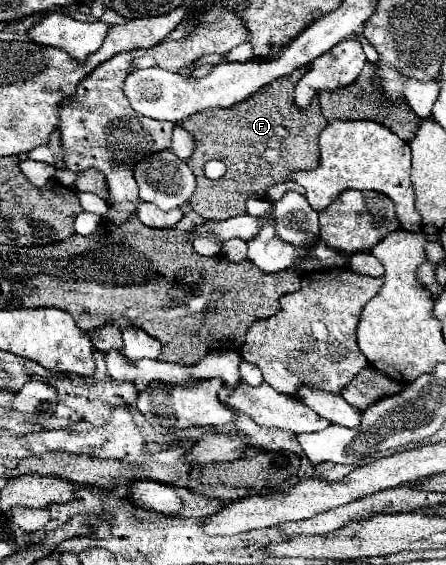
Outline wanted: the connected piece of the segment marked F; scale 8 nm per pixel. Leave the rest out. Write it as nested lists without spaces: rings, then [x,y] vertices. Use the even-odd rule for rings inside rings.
[[[309,65],[261,87],[239,105],[219,109],[217,113],[209,113],[207,109],[181,123],[197,141],[195,151],[187,161],[197,177],[197,189],[189,199],[189,205],[197,215],[209,221],[235,217],[237,211],[241,213],[245,209],[249,197],[265,199],[267,189],[275,183],[289,181],[291,171],[315,169],[319,165],[319,133],[327,127],[327,119],[319,107],[319,95],[313,97],[311,105],[305,109],[297,107],[293,101],[295,85],[305,71],[309,71]],[[211,159],[219,159],[227,165],[227,173],[221,179],[205,177],[203,167]]]

